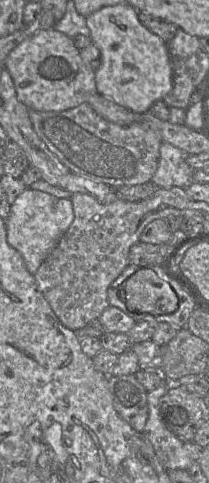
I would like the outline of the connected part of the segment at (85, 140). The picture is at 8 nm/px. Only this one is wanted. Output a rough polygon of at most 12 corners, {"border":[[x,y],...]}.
{"border":[[87,102],[29,109],[71,173],[115,189],[148,183],[162,138]]}

